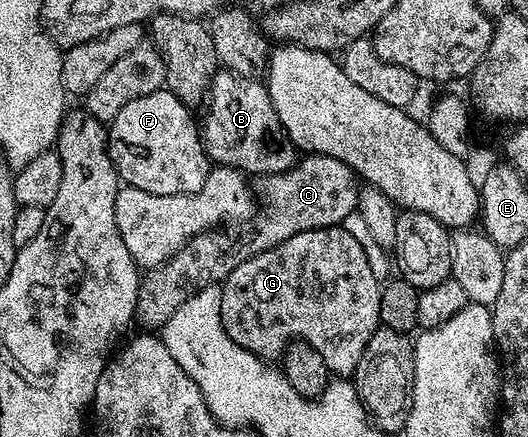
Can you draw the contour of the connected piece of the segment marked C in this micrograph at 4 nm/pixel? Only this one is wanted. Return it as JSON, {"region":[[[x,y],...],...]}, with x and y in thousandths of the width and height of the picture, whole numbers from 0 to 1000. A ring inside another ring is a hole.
{"region":[[[604,350],[574,357],[564,375],[555,378],[536,396],[508,396],[479,407],[477,439],[491,462],[492,476],[456,517],[453,533],[428,533],[436,529],[392,529],[375,535],[352,563],[330,579],[309,606],[294,616],[275,618],[273,632],[261,648],[261,682],[254,705],[259,741],[269,741],[277,757],[299,757],[318,741],[326,721],[333,721],[350,689],[371,675],[396,652],[419,652],[470,593],[538,556],[538,547],[553,547],[553,538],[568,538],[568,529],[598,529],[619,524],[631,515],[646,517],[648,503],[667,492],[678,476],[678,446],[682,439],[680,407],[644,364],[616,359]]]}

